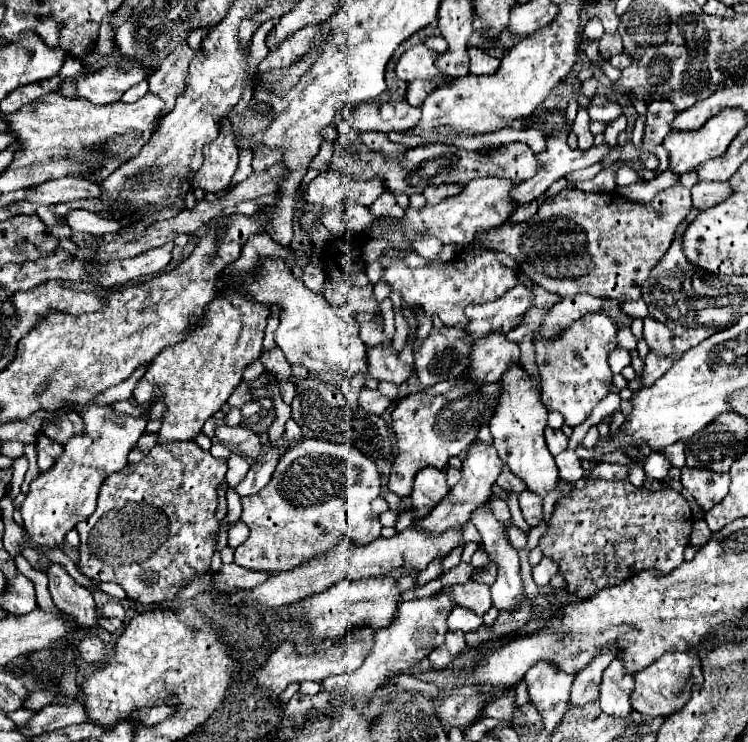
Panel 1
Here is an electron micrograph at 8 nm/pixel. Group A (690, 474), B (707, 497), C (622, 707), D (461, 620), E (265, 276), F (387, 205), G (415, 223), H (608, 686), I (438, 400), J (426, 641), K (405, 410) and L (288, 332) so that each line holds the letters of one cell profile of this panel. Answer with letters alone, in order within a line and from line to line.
A B
C H
D
E L
F
G
I K
J

